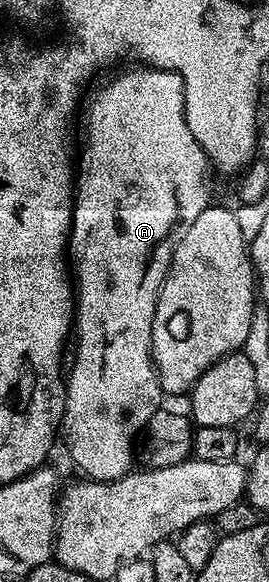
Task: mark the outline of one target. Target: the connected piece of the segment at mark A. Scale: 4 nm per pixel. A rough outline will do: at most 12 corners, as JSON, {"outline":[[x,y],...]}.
{"outline":[[135,65],[85,103],[60,427],[130,473],[176,244],[211,205],[186,83]]}

